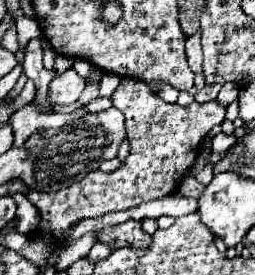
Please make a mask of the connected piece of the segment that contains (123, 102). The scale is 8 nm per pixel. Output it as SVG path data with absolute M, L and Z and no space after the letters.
M127 77L121 79L117 91L113 93L113 105L125 115L127 137L131 145L131 153L119 165L119 169L113 173L91 171L89 175L85 175L83 181L77 181L71 187L59 189L55 193L27 193L27 199L37 209L41 209L39 233L47 245L61 245L63 233L81 219L101 217L109 211L137 207L145 201L161 199L173 193L179 187L183 173L195 161L199 153L199 143L213 125L223 123L227 109L219 101L191 103L187 107L181 107L177 103L165 103L147 87L147 83Z

